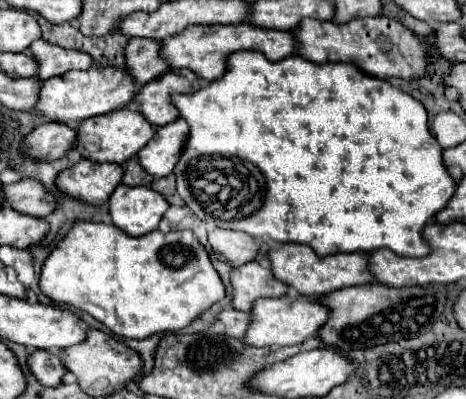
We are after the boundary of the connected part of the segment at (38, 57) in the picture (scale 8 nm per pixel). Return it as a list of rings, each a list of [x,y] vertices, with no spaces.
[[[37,39],[35,43],[31,43],[29,47],[29,55],[37,61],[37,77],[39,79],[49,79],[49,77],[57,77],[63,75],[71,69],[79,69],[85,71],[91,67],[91,57],[81,53],[81,51],[73,51],[73,49],[63,49],[59,45],[51,45],[43,39]]]

